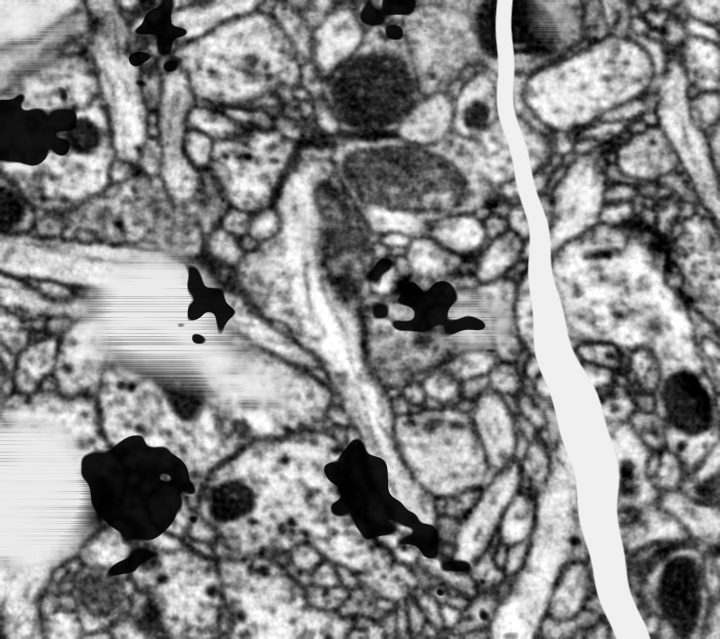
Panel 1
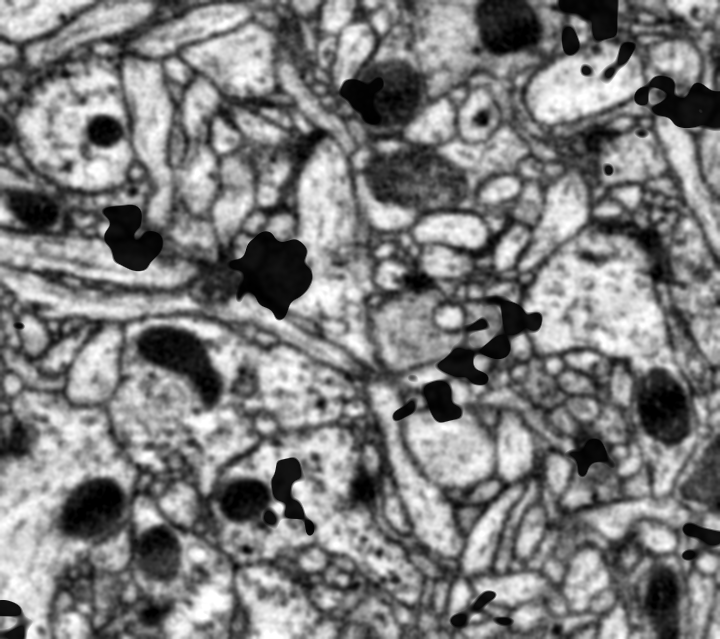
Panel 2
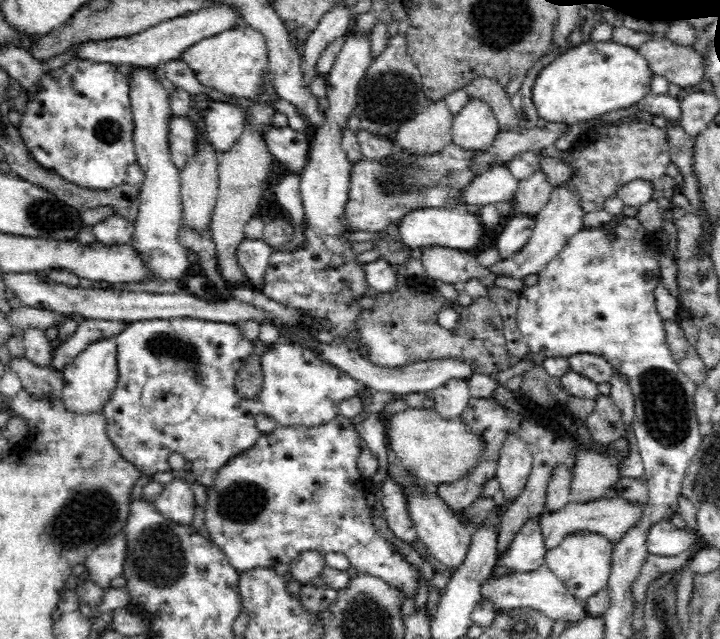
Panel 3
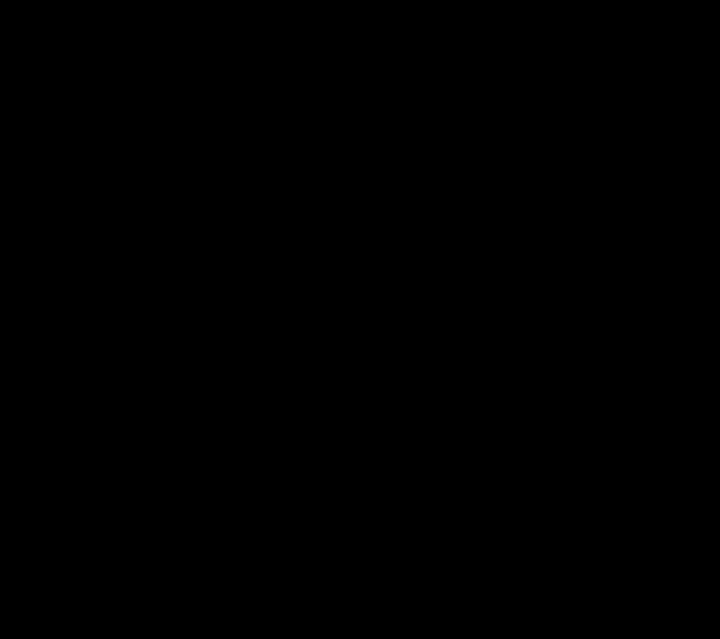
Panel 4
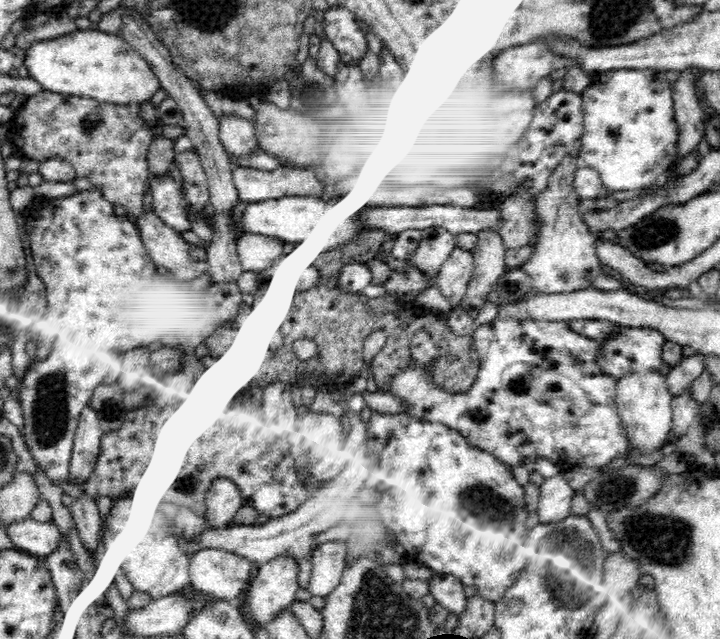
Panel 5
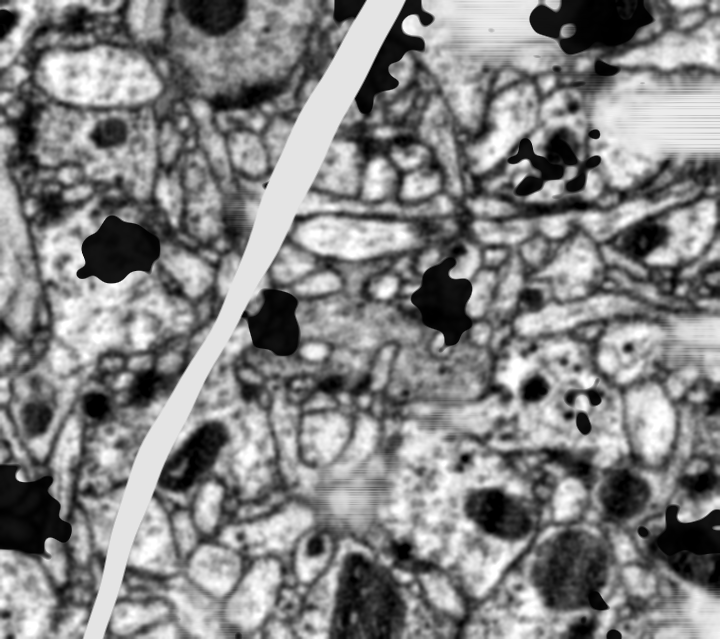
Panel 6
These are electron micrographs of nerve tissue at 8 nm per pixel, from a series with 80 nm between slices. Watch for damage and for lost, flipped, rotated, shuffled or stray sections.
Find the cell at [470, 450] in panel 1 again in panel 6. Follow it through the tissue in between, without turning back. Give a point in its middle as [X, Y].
[322, 435]

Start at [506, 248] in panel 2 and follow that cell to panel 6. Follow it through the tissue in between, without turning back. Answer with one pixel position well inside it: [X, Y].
[168, 191]

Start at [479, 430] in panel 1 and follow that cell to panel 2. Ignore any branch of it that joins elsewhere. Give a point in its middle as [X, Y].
[514, 446]

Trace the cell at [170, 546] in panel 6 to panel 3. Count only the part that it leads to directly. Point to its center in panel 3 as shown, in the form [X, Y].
[582, 561]

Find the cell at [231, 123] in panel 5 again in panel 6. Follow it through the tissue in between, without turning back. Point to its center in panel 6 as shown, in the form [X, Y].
[248, 152]

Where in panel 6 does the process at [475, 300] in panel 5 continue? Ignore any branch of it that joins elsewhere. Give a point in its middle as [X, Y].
[512, 278]

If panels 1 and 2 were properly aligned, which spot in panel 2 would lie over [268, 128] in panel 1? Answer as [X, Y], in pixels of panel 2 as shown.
[291, 124]

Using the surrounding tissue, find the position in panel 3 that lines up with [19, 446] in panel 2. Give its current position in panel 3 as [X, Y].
[19, 446]

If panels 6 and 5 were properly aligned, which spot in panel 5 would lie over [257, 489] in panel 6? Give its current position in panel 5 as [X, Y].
[270, 498]

